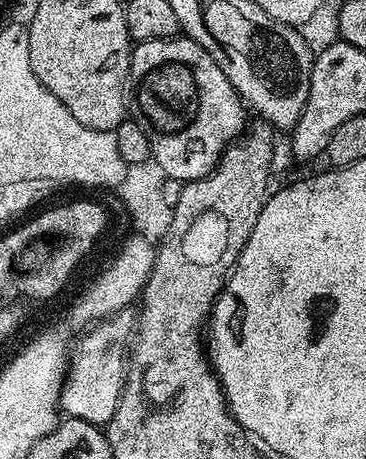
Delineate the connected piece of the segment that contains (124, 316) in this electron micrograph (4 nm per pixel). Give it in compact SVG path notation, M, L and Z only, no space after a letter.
M122 310L114 316L96 321L82 332L85 333L82 334L81 341L74 348L72 345L71 355L67 360L59 408L66 417L104 426L113 417L125 385L127 357L135 335L135 316L132 311Z

